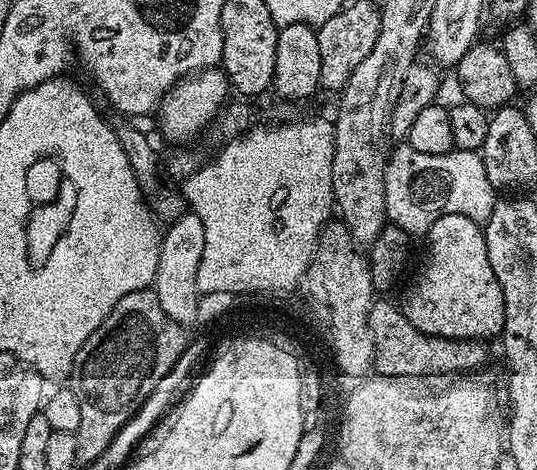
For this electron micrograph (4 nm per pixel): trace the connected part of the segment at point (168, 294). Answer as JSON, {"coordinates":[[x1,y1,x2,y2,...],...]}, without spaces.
{"coordinates":[[183,212,163,232,157,275,152,287,160,297,160,305,170,317,183,327,189,327,198,317,198,299,201,292,197,285,198,269,204,255,206,233,201,214]]}

